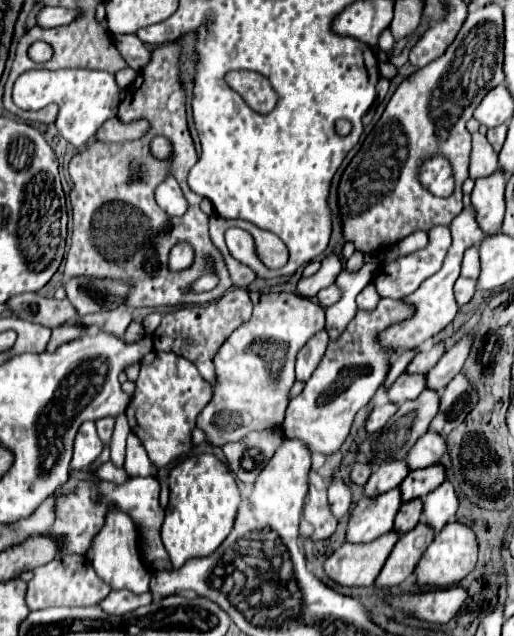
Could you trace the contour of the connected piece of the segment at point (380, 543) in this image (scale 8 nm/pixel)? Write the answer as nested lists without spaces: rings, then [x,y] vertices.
[[[395,530],[379,536],[369,544],[343,544],[327,562],[325,572],[345,586],[369,586],[379,576],[385,560],[389,558],[399,534]]]

